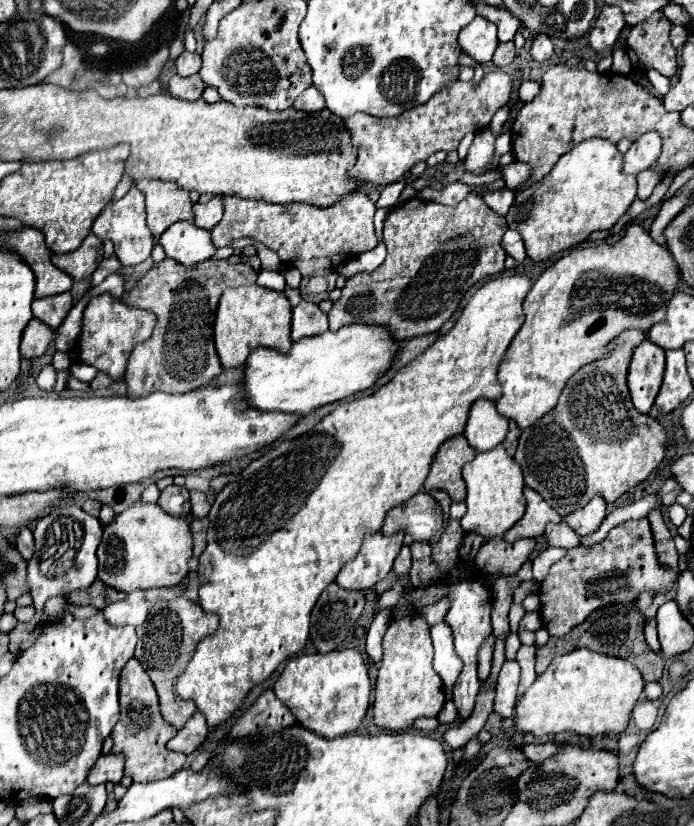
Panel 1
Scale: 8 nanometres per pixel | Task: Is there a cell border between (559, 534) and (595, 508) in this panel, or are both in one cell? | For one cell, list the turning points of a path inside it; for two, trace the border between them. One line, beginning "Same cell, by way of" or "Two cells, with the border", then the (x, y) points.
Two cells, with the border (565, 516), (565, 524), (570, 525), (570, 527), (572, 527), (572, 529), (574, 529), (574, 531), (581, 536)

